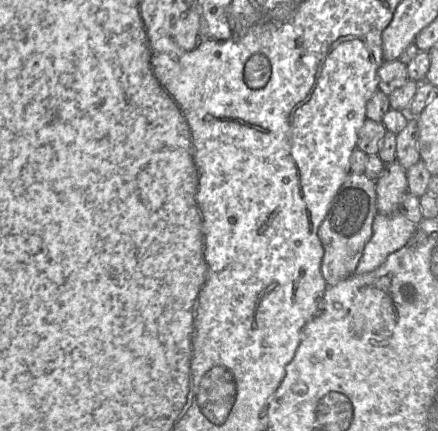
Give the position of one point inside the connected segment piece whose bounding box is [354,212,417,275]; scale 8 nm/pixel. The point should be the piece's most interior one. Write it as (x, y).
(390, 233)

